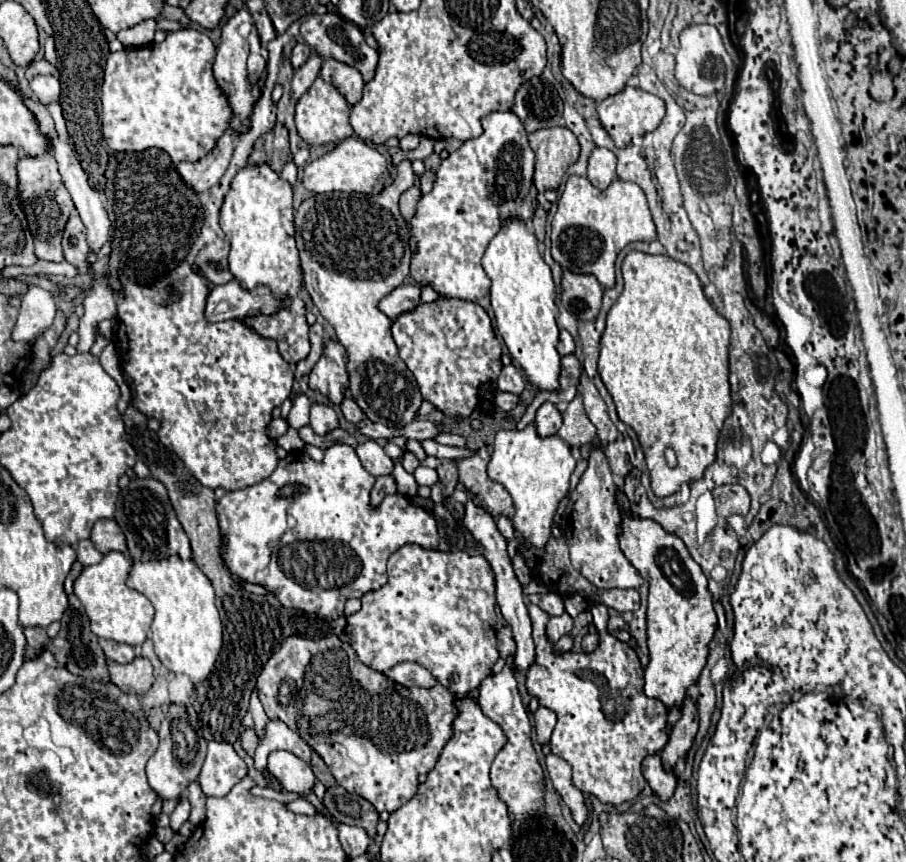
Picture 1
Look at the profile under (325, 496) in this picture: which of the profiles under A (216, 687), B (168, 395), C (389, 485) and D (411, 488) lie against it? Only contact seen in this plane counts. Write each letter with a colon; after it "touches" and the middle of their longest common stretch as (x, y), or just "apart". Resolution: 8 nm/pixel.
A: touches (224, 545)
B: touches (257, 482)
C: touches (382, 499)
D: touches (403, 494)

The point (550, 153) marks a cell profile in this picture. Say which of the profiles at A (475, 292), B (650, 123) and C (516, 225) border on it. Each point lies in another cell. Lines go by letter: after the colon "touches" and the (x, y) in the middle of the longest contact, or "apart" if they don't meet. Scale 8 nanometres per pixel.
A: touches (533, 162)
B: apart
C: apart

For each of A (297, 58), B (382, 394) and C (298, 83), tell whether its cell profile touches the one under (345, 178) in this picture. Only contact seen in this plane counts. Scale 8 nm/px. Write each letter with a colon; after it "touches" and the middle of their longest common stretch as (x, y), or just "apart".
A: apart
B: touches (353, 191)
C: apart

